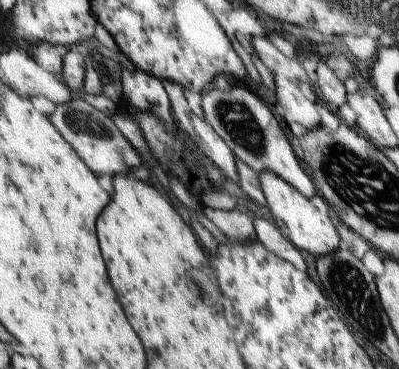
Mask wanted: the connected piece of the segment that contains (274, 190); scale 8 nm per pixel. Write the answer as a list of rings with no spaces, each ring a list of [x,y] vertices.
[[[265,170],[260,175],[260,185],[266,198],[267,208],[271,212],[281,232],[299,250],[307,250],[315,257],[335,252],[342,244],[339,228],[333,225],[329,216],[329,206],[321,194],[315,193],[311,198],[301,194],[300,190],[285,182],[284,178],[274,172]]]

